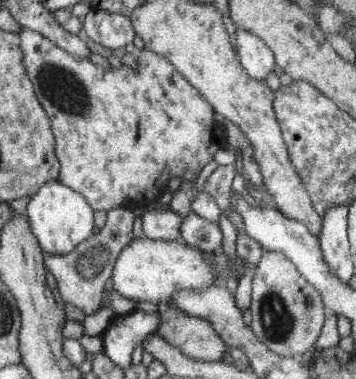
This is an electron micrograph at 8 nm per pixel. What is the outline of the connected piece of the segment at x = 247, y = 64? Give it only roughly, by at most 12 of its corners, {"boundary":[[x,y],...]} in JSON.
{"boundary":[[246,30],[235,34],[244,70],[265,80],[276,65],[271,48]]}

